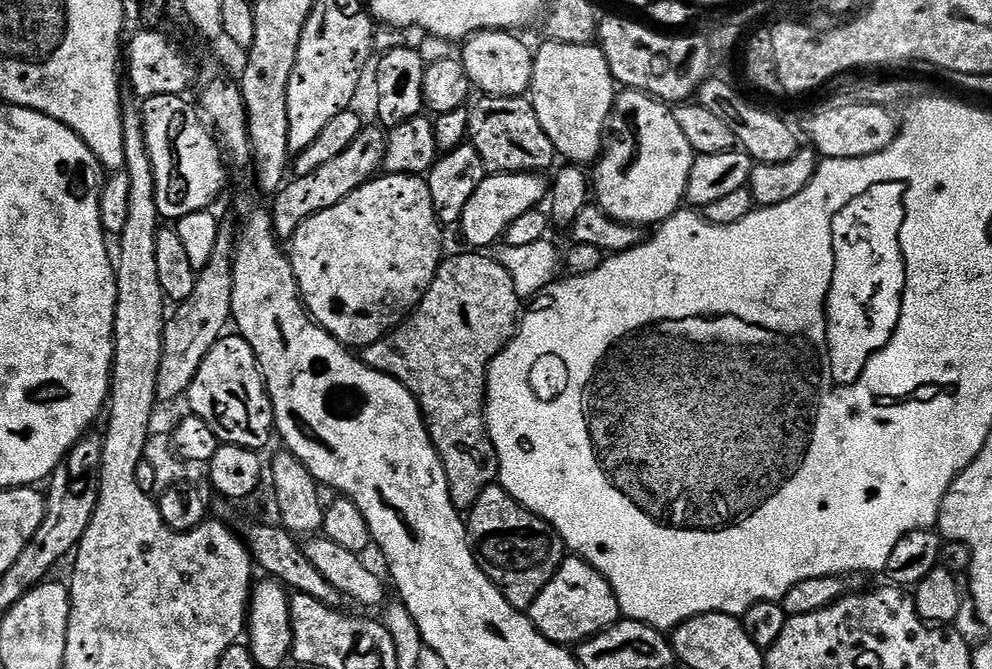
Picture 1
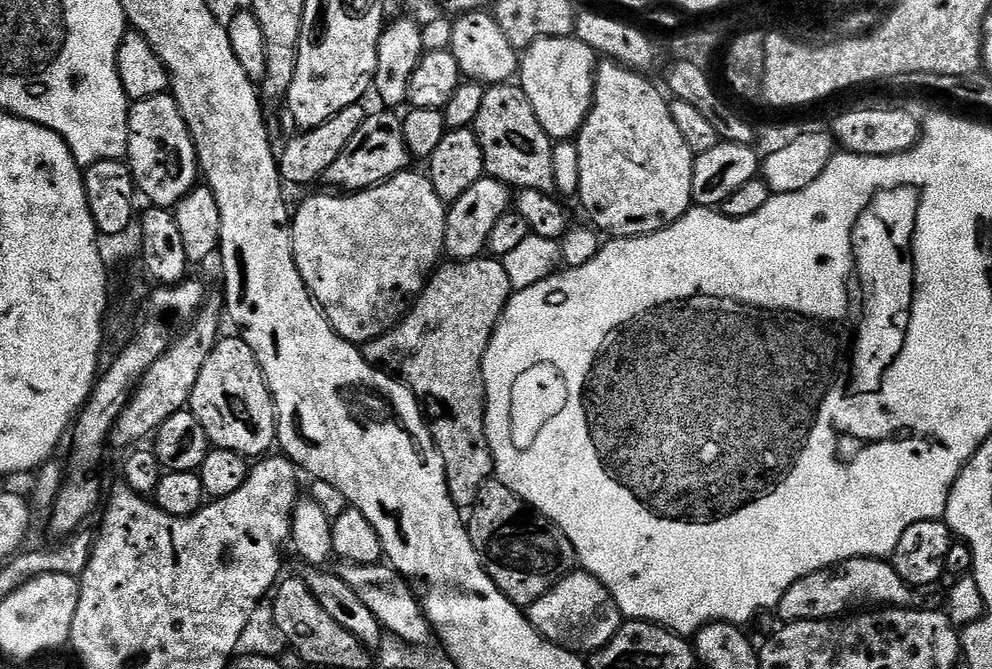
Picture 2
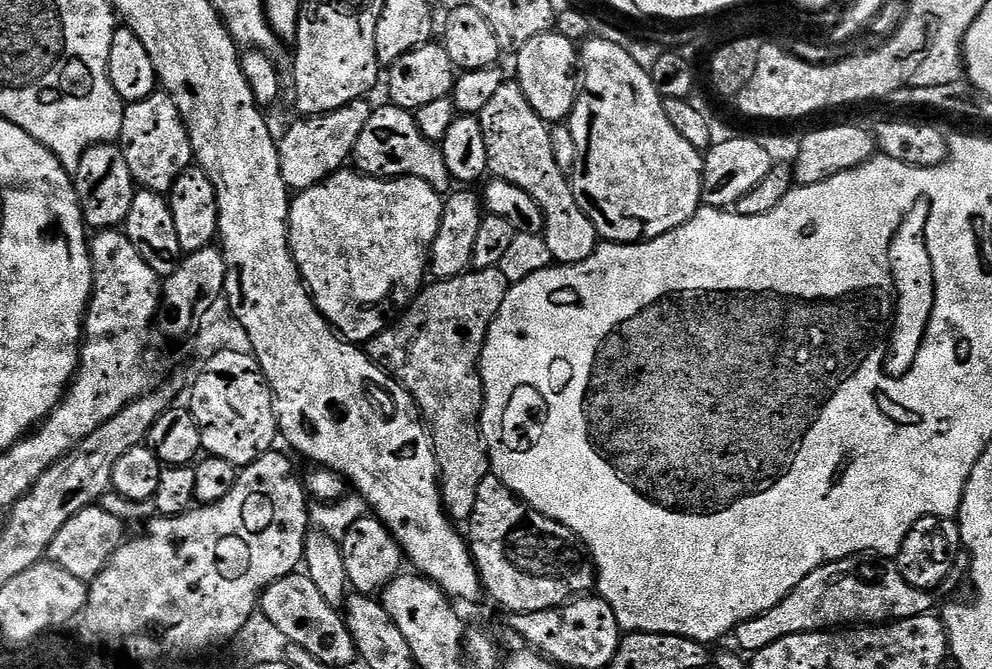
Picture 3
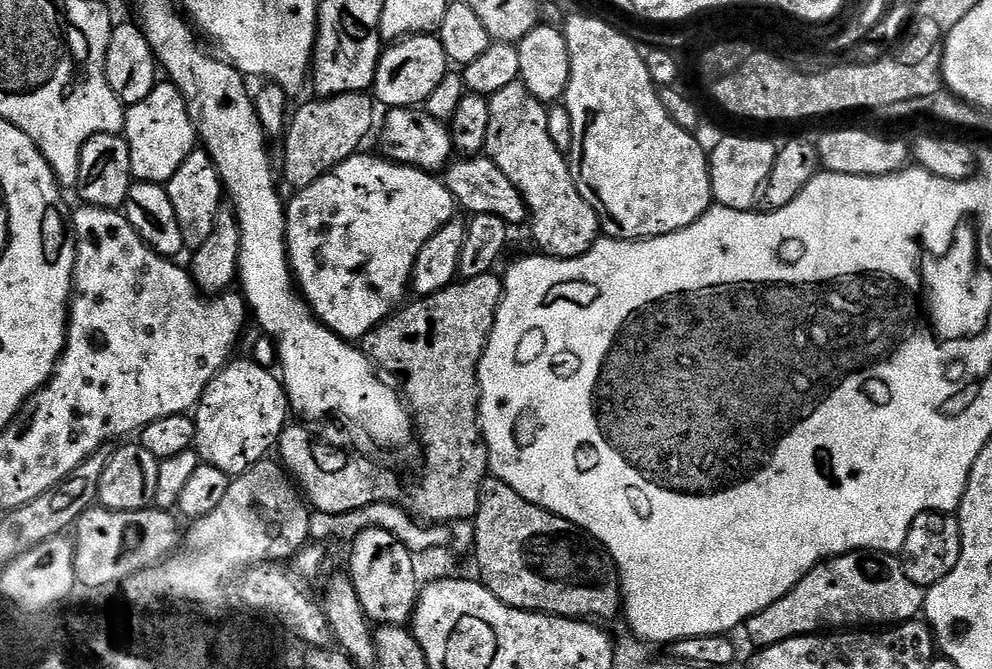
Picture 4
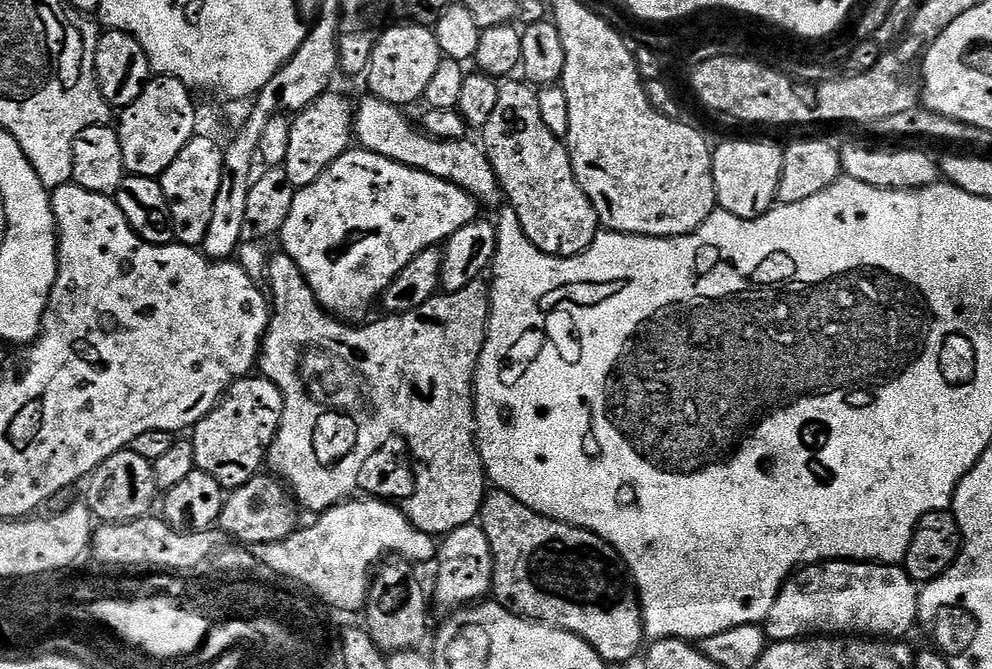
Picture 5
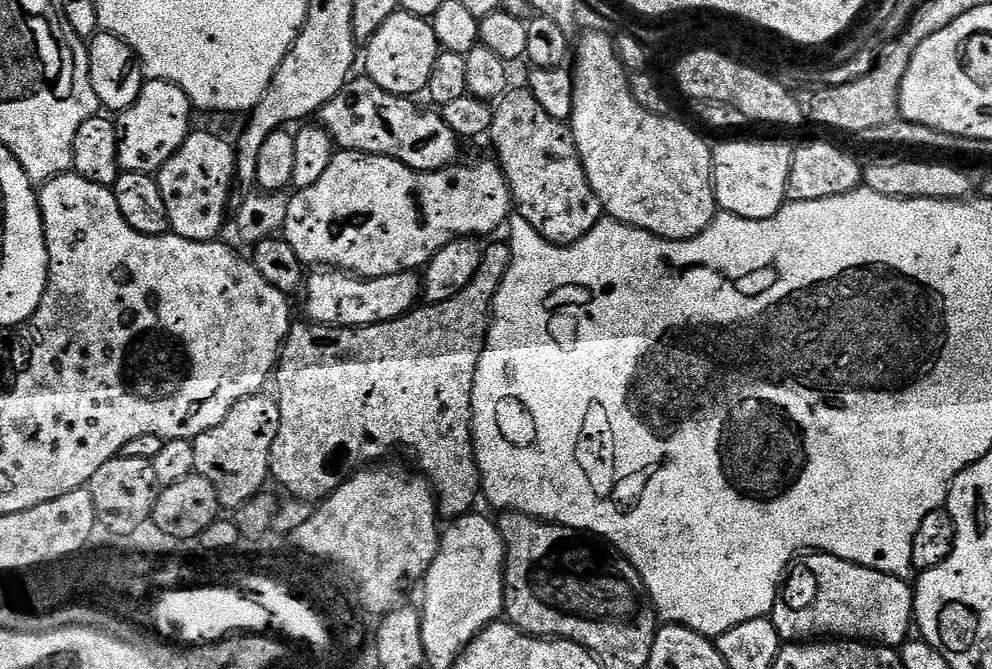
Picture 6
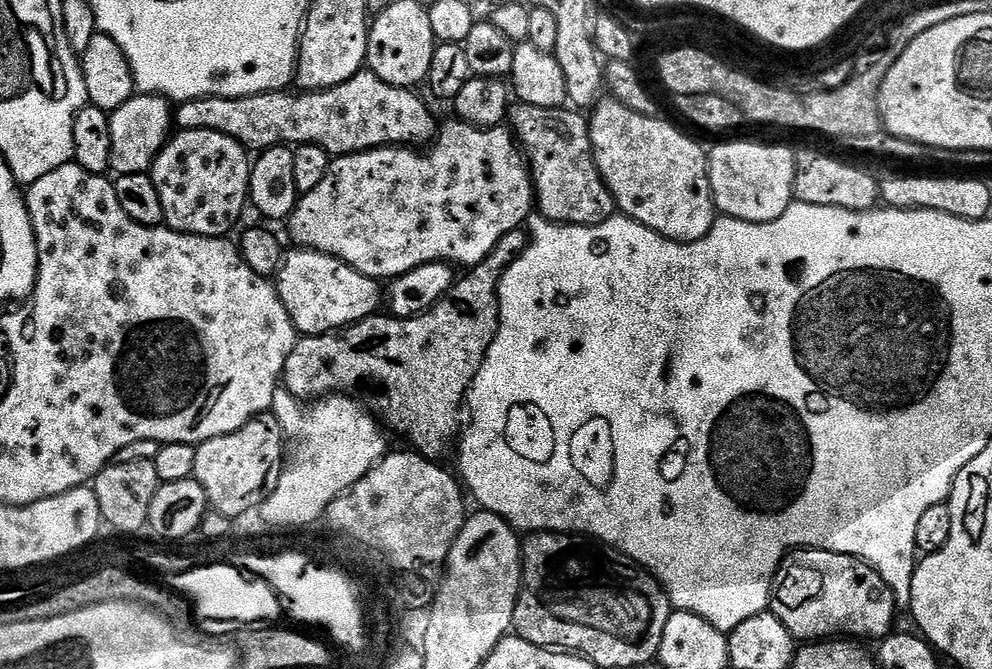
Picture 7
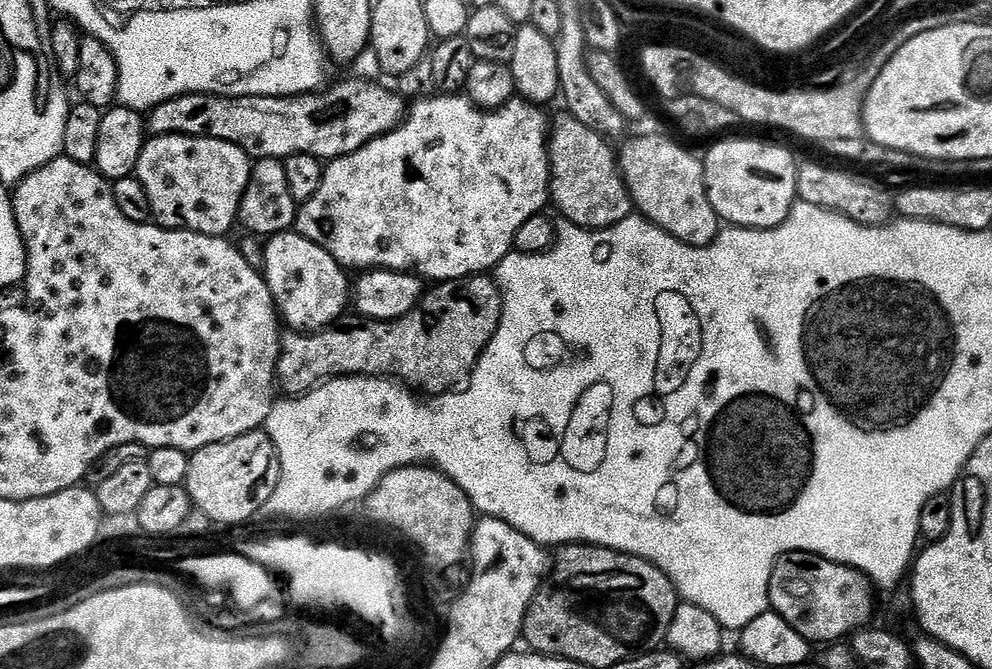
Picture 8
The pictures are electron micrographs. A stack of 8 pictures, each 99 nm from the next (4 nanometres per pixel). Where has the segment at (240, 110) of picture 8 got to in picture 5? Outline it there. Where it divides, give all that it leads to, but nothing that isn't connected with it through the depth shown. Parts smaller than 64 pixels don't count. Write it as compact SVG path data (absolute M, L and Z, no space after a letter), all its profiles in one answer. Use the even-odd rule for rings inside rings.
M371 94L365 97L365 100L361 104L357 103L354 108L354 140L365 152L373 152L402 166L422 170L434 178L442 178L470 194L476 199L477 205L489 204L493 210L501 207L502 193L498 178L494 174L494 166L490 166L490 158L477 141L475 144L471 138L436 140L417 125L416 129L400 113L403 111L397 105L380 100Z

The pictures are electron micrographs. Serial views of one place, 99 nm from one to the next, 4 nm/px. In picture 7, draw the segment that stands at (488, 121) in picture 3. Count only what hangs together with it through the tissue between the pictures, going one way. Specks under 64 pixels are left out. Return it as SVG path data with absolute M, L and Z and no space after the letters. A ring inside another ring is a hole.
M513 103L510 108L510 128L522 149L530 169L534 189L534 204L539 215L553 224L600 224L617 215L615 198L604 184L596 161L592 158L592 143L588 138L588 120L579 111L564 108L543 108L529 104Z

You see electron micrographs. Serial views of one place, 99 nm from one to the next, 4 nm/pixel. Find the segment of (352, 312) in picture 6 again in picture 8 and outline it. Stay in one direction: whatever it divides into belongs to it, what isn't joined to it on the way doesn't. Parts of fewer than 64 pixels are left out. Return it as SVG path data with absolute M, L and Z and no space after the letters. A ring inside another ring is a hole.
M295 230L280 232L271 237L264 244L264 258L262 261L262 275L268 284L272 295L272 301L276 303L279 319L285 325L288 324L293 333L311 334L323 332L325 328L331 328L337 323L336 320L347 308L350 308L350 280L349 273L340 267L340 264L322 246L310 242Z

